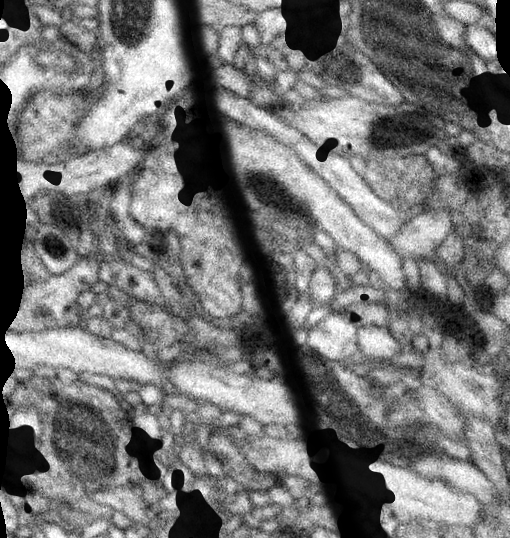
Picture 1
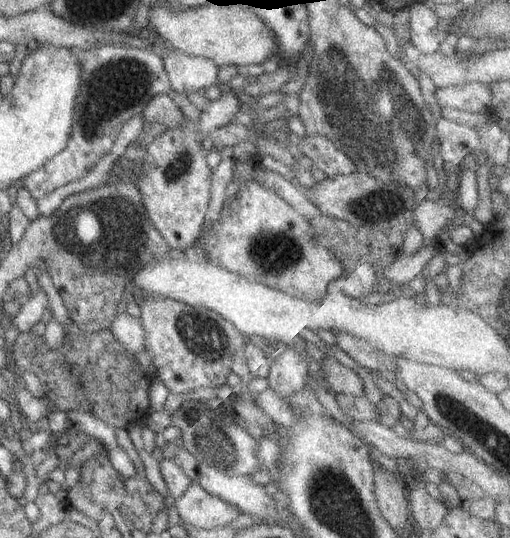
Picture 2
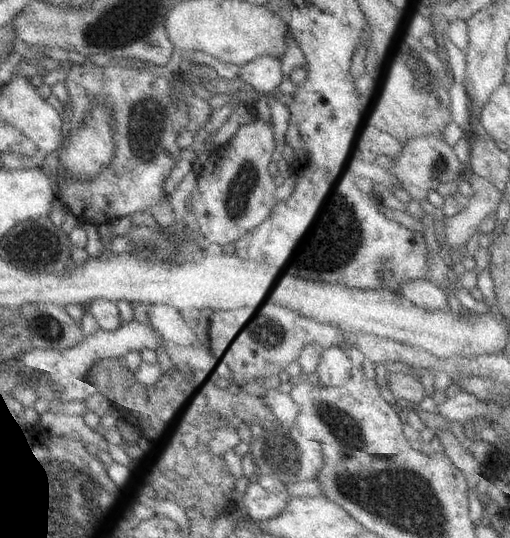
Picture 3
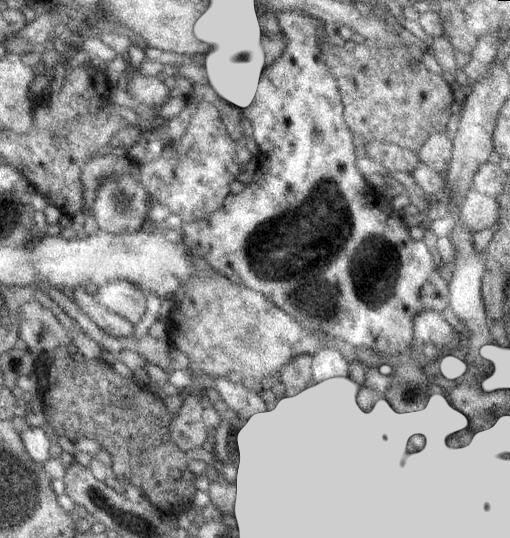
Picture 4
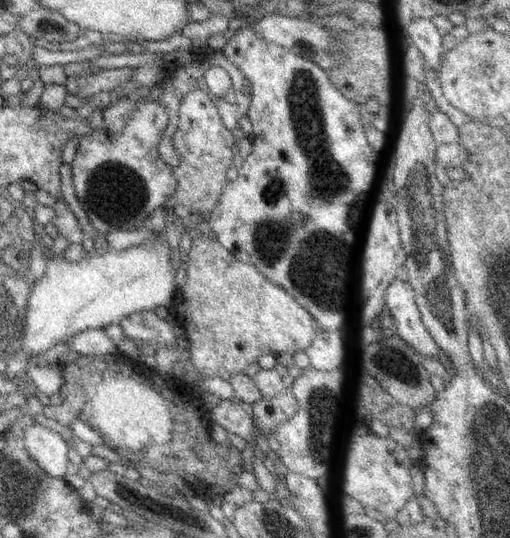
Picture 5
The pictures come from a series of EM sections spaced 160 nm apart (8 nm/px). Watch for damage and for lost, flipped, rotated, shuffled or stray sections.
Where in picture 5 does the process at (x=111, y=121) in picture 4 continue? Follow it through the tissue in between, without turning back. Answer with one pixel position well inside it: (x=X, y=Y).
(x=19, y=144)

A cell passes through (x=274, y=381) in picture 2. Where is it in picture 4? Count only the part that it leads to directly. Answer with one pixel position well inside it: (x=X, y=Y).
(x=329, y=369)

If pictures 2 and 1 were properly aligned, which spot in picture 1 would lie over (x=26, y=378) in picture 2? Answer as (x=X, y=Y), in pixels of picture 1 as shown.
(x=143, y=336)

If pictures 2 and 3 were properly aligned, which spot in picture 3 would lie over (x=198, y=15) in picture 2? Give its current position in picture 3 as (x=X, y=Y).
(x=249, y=21)

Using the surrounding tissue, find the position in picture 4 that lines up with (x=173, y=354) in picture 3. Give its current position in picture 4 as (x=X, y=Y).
(x=148, y=345)

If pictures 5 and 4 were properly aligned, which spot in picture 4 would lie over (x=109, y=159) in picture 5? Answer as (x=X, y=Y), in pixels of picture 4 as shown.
(x=110, y=165)

